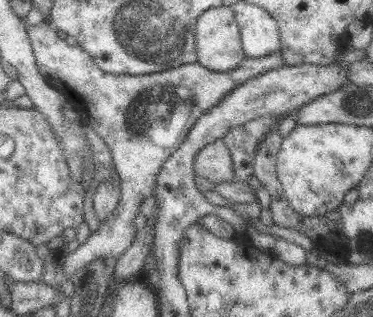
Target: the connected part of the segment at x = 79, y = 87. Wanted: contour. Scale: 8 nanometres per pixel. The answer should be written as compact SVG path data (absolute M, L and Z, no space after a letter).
M22 20L31 42L35 65L43 78L68 98L81 100L89 116L89 127L108 147L119 177L121 195L115 209L99 223L98 229L73 252L62 252L58 258L63 278L70 278L75 270L86 267L92 260L108 258L115 261L132 243L134 218L140 203L153 194L156 176L162 164L180 147L194 122L224 100L245 80L261 72L284 65L277 50L260 58L246 57L238 68L214 72L201 64L190 63L141 75L117 75L100 70L92 57L77 45L67 45L57 35L57 29L44 21L30 25Z

